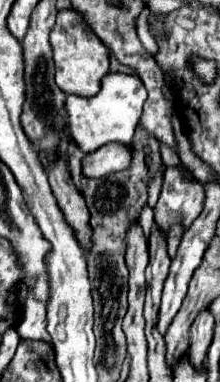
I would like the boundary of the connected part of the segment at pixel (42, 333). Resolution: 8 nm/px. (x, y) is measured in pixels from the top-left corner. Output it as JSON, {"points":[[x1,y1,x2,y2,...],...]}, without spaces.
{"points":[[31,291,27,295,25,307,23,307,25,319,17,326,16,331,21,338,37,341,45,341,51,345,51,337,47,337,47,317,45,317,45,305,35,301,31,297]]}

